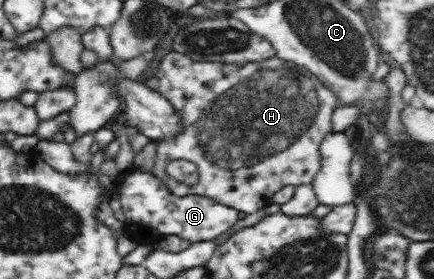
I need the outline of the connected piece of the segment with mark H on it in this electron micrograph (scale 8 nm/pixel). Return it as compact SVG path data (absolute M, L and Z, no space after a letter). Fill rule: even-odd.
M172 50L166 53L162 61L160 61L156 77L159 81L156 89L157 92L170 101L172 106L174 106L174 110L178 112L178 116L182 118L183 125L185 125L183 131L177 134L176 137L163 141L155 141L158 148L156 150L153 170L177 196L205 195L210 197L210 199L219 201L221 204L227 204L228 207L236 208L239 212L243 211L247 214L254 213L268 204L271 204L273 193L280 191L284 186L293 185L296 187L302 184L311 185L311 181L320 169L320 145L326 138L326 135L333 132L332 114L339 106L338 92L334 91L330 85L324 84L314 73L307 71L307 69L300 65L282 60L278 56L272 57L272 59L258 61L258 63L228 64L212 60L195 61L188 57L188 55ZM176 159L186 159L186 161L192 161L192 163L196 164L199 171L198 183L192 186L185 186L184 183L177 181L166 172L168 163L170 163L170 161L176 161Z

